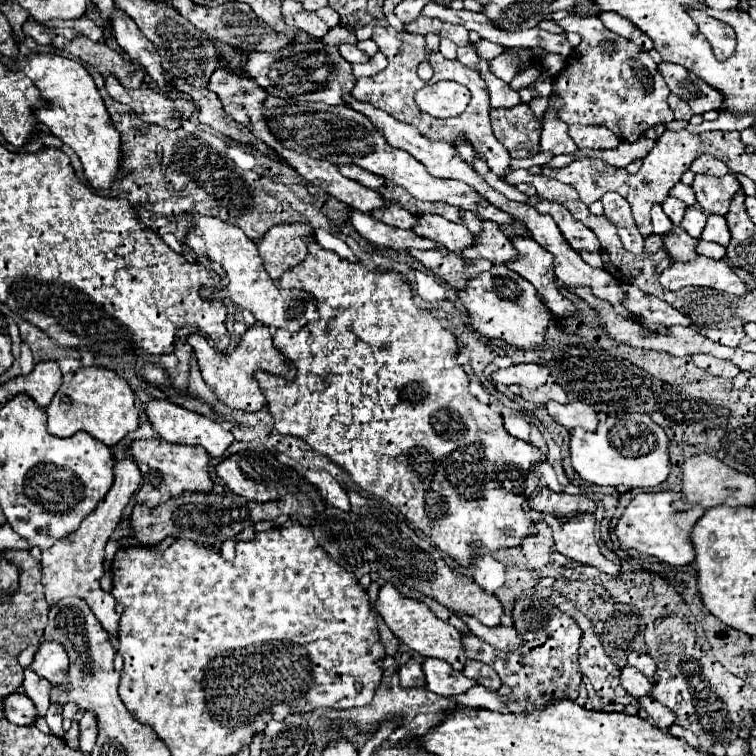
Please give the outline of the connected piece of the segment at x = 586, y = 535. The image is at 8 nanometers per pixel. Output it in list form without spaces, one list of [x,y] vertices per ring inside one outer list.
[[[577,514],[567,520],[555,518],[555,516],[545,516],[547,524],[553,528],[553,538],[555,538],[555,548],[565,554],[571,560],[577,560],[581,564],[589,564],[599,568],[605,574],[617,576],[619,566],[607,560],[595,540],[595,514]]]

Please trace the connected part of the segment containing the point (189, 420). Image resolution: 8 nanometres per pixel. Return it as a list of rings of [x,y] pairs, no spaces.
[[[155,398],[147,400],[145,412],[149,416],[149,422],[157,430],[159,438],[163,438],[167,442],[175,442],[175,444],[199,444],[211,456],[223,456],[223,452],[233,442],[233,434],[229,430],[225,430],[219,422],[215,422],[215,420],[211,420],[207,416],[201,416],[201,414],[189,412],[183,406],[177,406],[173,402],[169,402],[169,400],[155,400]]]

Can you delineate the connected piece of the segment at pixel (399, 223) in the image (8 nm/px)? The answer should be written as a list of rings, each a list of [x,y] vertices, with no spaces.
[[[385,202],[385,210],[375,210],[371,214],[373,218],[389,224],[389,226],[397,226],[397,228],[413,228],[415,226],[415,216],[409,214],[405,208],[401,208],[399,204],[393,204],[393,202]]]

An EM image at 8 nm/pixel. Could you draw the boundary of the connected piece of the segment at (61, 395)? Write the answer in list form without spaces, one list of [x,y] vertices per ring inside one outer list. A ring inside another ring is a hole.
[[[81,368],[75,372],[71,382],[65,382],[55,394],[53,402],[47,406],[49,432],[59,438],[69,438],[75,432],[83,430],[95,440],[115,446],[129,432],[139,426],[139,410],[135,406],[135,394],[127,380],[109,368]]]

